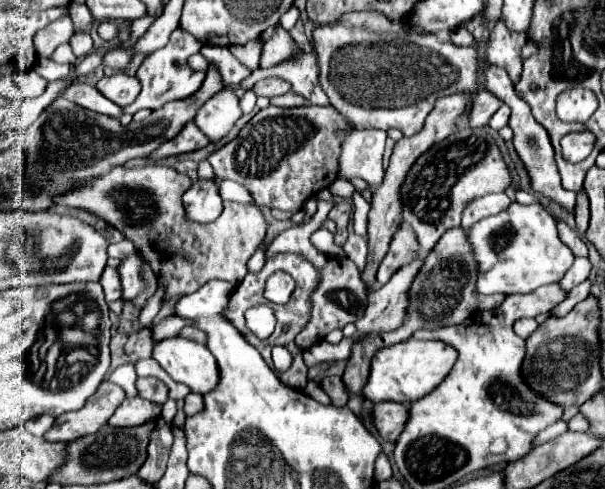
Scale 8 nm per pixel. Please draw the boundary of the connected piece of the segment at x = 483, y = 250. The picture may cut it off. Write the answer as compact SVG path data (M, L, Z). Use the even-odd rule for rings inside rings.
M511 203L505 211L469 227L467 241L477 261L475 289L483 295L531 293L541 285L557 283L575 261L571 249L559 239L557 221L539 203Z

